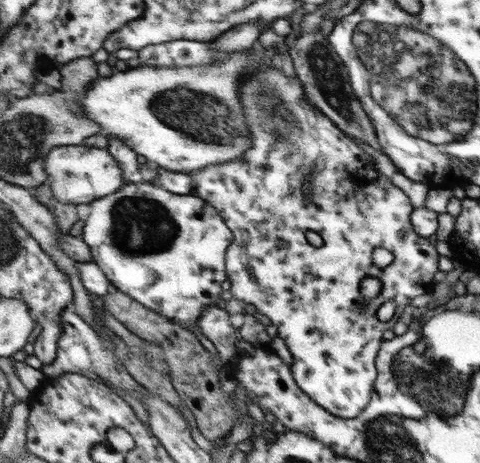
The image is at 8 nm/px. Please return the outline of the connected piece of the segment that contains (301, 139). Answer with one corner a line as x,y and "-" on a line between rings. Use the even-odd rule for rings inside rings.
266,67
266,68
265,68
265,69
256,69
256,70
254,70
254,72
253,72
253,74
252,74
252,72
248,72
248,73
250,73
250,74
251,74
251,75
250,75
250,76
249,76
249,78
244,78
244,79
247,79
247,80
245,80
245,81
244,81
244,82
242,82
242,88
240,88
240,102
242,102
242,110
244,110
244,116
246,116
246,120
248,120
248,126
250,126
250,136
252,136
252,148
250,148
250,150
246,150
246,156
242,156
242,158
238,158
238,161
226,161
226,162
225,162
225,163
224,163
224,164
211,164
211,165
210,165
210,168
204,168
204,170
202,170
202,172
192,172
192,174
182,174
182,172
170,172
170,171
168,171
168,170
164,170
164,168
161,168
161,167
160,167
160,166
159,166
159,167
158,167
158,178
156,178
156,180
154,180
154,182
153,182
153,183
152,183
152,184
153,184
153,185
155,185
155,186
158,186
158,187
161,187
161,188
164,188
164,189
165,189
165,190
168,190
168,191
169,191
169,192
172,192
172,193
175,193
175,194
178,194
178,195
192,195
192,196
202,196
202,198
203,198
203,199
204,199
204,200
205,200
205,201
206,201
206,202
208,202
208,204
211,204
211,205
214,205
214,208
217,208
217,211
218,211
218,212
219,212
219,213
221,213
221,215
222,215
222,218
223,218
223,219
224,219
224,220
225,220
225,223
226,223
226,224
227,224
227,225
229,225
229,227
230,227
230,228
231,228
231,229
233,229
233,235
234,235
234,236
235,236
235,237
234,237
234,240
233,240
233,244
232,244
232,245
231,245
231,246
230,246
230,247
229,247
229,251
228,251
228,256
227,256
227,258
226,258
226,268
227,268
227,271
228,271
228,278
229,278
229,280
230,280
230,282
231,282
231,288
230,288
230,291
231,291
231,294
232,294
232,298
234,298
234,299
238,299
238,300
243,300
243,301
244,301
244,302
246,302
246,303
248,303
248,304
252,304
252,305
253,305
253,306
254,306
254,307
255,307
255,308
256,308
256,309
257,309
257,310
258,310
258,311
259,311
259,312
260,312
260,313
262,313
262,314
264,314
264,315
265,315
265,316
267,316
267,317
268,317
268,318
269,318
269,320
270,320
270,321
271,321
271,324
274,324
274,325
276,325
276,326
277,326
277,330
278,330
278,335
279,335
279,336
280,336
280,337
281,337
281,338
282,338
282,339
283,339
283,340
284,340
284,341
285,341
285,342
286,342
286,346
288,346
288,350
290,350
290,353
291,353
291,354
292,354
292,357
293,357
293,360
294,360
294,361
293,361
293,365
292,365
292,369
293,369
293,375
294,375
294,378
295,378
295,379
296,379
296,380
297,380
297,384
298,384
298,386
300,386
300,389
301,389
301,390
304,390
304,393
306,393
306,394
308,394
308,396
311,396
311,397
313,397
313,399
314,399
314,400
315,400
315,401
316,401
316,402
317,402
317,403
318,403
318,404
320,404
320,405
322,405
322,406
323,406
323,407
324,407
324,408
326,408
326,409
327,409
327,411
328,411
328,412
331,412
331,413
334,413
334,416
340,416
340,417
342,417
342,418
344,418
344,419
351,419
351,418
356,418
356,417
360,417
360,416
361,416
361,414
362,414
362,411
364,411
364,410
365,410
365,408
366,408
366,407
367,407
367,406
368,406
368,403
369,403
369,402
370,402
370,401
371,401
371,399
372,399
372,396
373,396
373,389
374,389
374,386
375,386
375,384
376,384
376,383
377,383
377,378
378,378
378,375
379,375
379,372
378,372
378,369
377,369
377,356
378,356
378,353
379,353
379,352
380,352
380,351
381,351
381,346
382,346
382,345
383,345
383,342
384,342
384,341
385,341
385,338
384,338
384,335
385,335
385,332
386,332
386,330
392,330
392,328
394,328
394,324
396,324
396,323
397,323
397,322
399,322
399,321
400,321
400,320
402,320
402,318
405,318
405,314
406,314
406,313
407,313
407,312
409,312
409,307
408,307
408,304
410,304
410,302
412,302
412,300
414,300
414,298
416,298
416,296
421,296
421,297
422,297
422,298
423,298
423,299
426,299
426,298
427,298
427,297
428,297
428,296
429,296
429,295
430,295
430,293
431,293
431,292
432,292
432,290
434,290
434,285
435,285
435,283
434,283
434,274
436,274
436,272
438,272
438,270
439,270
439,268
440,268
440,265
439,265
439,262
440,262
440,259
441,259
441,258
442,258
442,256
440,256
440,254
438,254
438,252
436,252
436,246
434,246
434,245
432,245
432,244
430,244
430,243
428,243
428,242
427,242
427,240
428,240
428,239
426,239
426,238
425,238
425,237
423,237
423,236
420,236
420,235
419,235
419,234
418,234
418,233
417,233
417,232
416,232
416,231
415,231
415,230
414,230
414,229
413,229
413,221
412,221
412,216
413,216
413,210
414,210
414,209
415,209
415,208
414,208
414,206
412,206
412,202
410,202
410,197
409,197
409,196
408,196
408,194
406,194
406,193
404,193
404,190
400,190
400,188
398,188
398,186
394,186
394,184
392,184
392,180
390,180
390,178
388,178
388,176
384,176
384,174
382,174
382,172
380,172
380,170
378,170
378,168
376,168
376,161
375,161
375,160
374,160
374,157
372,157
372,156
370,156
370,154
368,154
368,152
364,152
364,150
362,150
362,148
360,148
360,146
358,146
358,144
356,144
356,142
352,142
352,140
350,140
350,138
348,138
348,136
346,136
346,134
344,134
344,132
343,132
343,131
342,131
342,130
341,130
341,128
338,128
338,126
337,126
337,125
336,125
336,124
335,124
335,123
334,123
334,122
333,122
333,121
332,121
332,120
331,120
331,119
330,119
330,118
329,118
329,117
328,117
328,116
326,116
326,114
325,114
325,113
322,113
322,112
321,112
321,110
320,110
320,109
318,109
318,108
317,108
317,107
316,107
316,106
315,106
315,105
312,105
312,104
311,104
311,101
310,101
310,100
309,100
309,97
308,97
308,96
307,96
307,94
306,94
306,91
305,91
305,84
304,84
304,83
303,83
303,82
302,82
302,81
301,81
301,80
300,80
300,79
299,79
299,78
298,78
298,76
295,76
295,77
290,77
290,76
286,76
286,74
284,74
284,72
282,72
282,70
281,70
281,69
280,69
280,67
-
306,176
310,176
310,181
312,181
312,187
314,187
314,192
313,192
313,196
312,196
312,198
310,198
310,200
309,200
309,196
308,196
308,195
306,195
306,194
305,194
305,193
304,193
304,190
302,190
302,187
304,187
304,181
306,181
-
306,232
316,232
316,233
317,233
317,234
318,234
318,235
320,235
320,236
321,236
321,238
322,238
322,240
323,240
323,245
322,245
322,246
320,246
320,247
319,247
319,248
316,248
316,246
312,246
312,244
310,244
310,242
308,242
308,238
304,238
304,234
306,234
-
376,248
384,248
384,249
386,249
386,250
387,250
387,251
388,251
388,252
390,252
390,253
391,253
391,254
392,254
392,256
394,256
394,260
393,260
393,261
392,261
392,263
391,263
391,264
390,264
390,265
389,265
389,266
386,266
386,267
384,267
384,268
379,268
379,267
378,267
378,266
375,266
375,265
374,265
374,264
373,264
373,263
372,263
372,262
374,262
374,258
372,258
372,252
374,252
374,250
376,250
-
366,277
378,277
378,278
379,278
379,279
380,279
380,280
381,280
381,281
382,281
382,284
383,284
383,287
382,287
382,292
381,292
381,293
380,293
380,296
379,296
379,297
378,297
378,298
376,298
376,300
372,300
372,301
371,301
371,304
368,304
368,305
366,305
366,309
365,309
365,310
357,310
357,304
358,304
358,302
364,302
364,298
363,298
363,296
362,296
362,291
361,291
361,284
362,284
362,281
363,281
363,279
364,279
364,278
366,278
-
388,300
392,300
392,301
393,301
393,302
394,302
394,304
396,304
396,311
395,311
395,313
394,313
394,315
393,315
393,317
392,317
392,318
391,318
391,319
390,319
390,320
388,320
388,321
385,321
385,322
382,322
382,320
378,320
378,310
380,310
380,306
382,306
382,304
386,304
386,302
388,302

